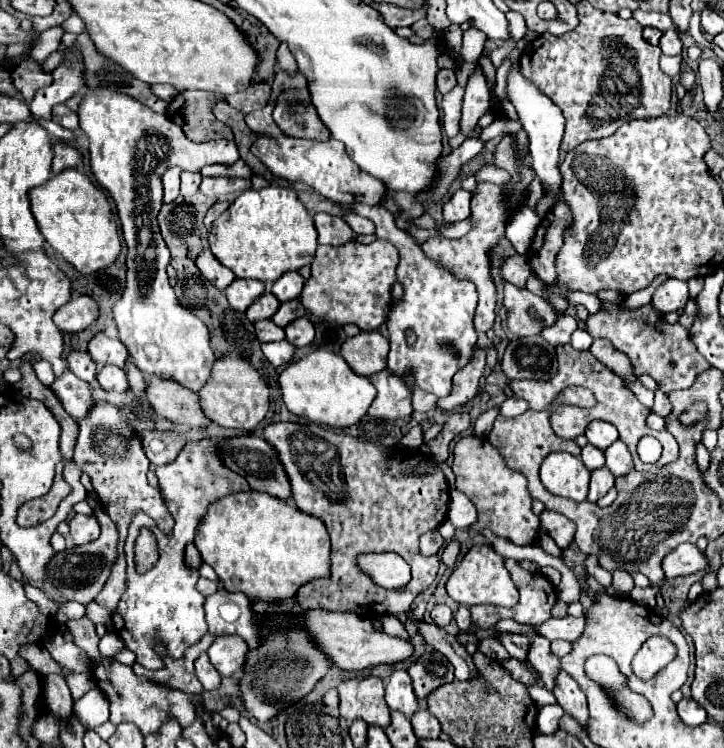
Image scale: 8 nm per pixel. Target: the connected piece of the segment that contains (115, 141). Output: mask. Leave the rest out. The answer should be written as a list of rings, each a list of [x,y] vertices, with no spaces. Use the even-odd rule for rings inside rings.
[[[85,88],[85,96],[77,108],[79,124],[85,136],[89,138],[89,154],[91,154],[91,172],[95,174],[95,180],[99,186],[103,186],[111,198],[115,200],[117,214],[123,224],[123,236],[129,248],[127,254],[127,286],[123,296],[113,308],[115,324],[119,328],[119,340],[129,350],[133,364],[143,374],[157,374],[161,378],[169,378],[179,382],[185,388],[191,388],[193,392],[199,392],[205,380],[211,374],[211,368],[215,364],[215,354],[209,344],[209,330],[207,326],[193,316],[187,308],[183,308],[173,292],[173,288],[167,282],[167,264],[169,264],[169,248],[165,246],[159,226],[157,226],[157,214],[161,208],[163,188],[161,188],[161,176],[167,168],[179,166],[187,172],[199,172],[205,164],[233,164],[239,160],[239,152],[233,140],[217,140],[217,142],[191,142],[185,138],[179,124],[169,120],[165,114],[157,114],[145,104],[133,100],[131,96],[111,90],[111,88]]]

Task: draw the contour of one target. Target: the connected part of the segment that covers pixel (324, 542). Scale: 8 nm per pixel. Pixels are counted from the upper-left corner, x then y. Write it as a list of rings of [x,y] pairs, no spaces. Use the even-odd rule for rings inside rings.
[[[261,492],[229,494],[221,502],[211,504],[209,512],[199,524],[195,546],[203,562],[217,572],[227,592],[243,592],[245,596],[263,602],[289,600],[297,594],[297,590],[303,584],[317,578],[325,578],[331,572],[329,570],[331,544],[329,544],[329,534],[325,530],[325,524],[319,518],[301,512],[297,506],[291,506],[283,500],[277,500]]]

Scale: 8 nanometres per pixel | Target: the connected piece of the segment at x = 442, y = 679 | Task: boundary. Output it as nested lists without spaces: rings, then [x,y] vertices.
[[[435,650],[421,654],[419,660],[413,662],[407,672],[413,680],[413,690],[419,700],[427,698],[427,694],[431,694],[435,688],[455,680],[453,664],[445,660],[441,652],[435,652]]]

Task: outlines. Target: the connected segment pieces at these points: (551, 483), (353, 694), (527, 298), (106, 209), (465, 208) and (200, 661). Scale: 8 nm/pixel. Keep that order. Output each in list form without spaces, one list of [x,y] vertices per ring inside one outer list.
[[[551,452],[541,464],[541,482],[551,494],[583,502],[587,498],[589,470],[573,454]]]
[[[381,678],[343,680],[339,684],[339,714],[347,720],[365,720],[369,726],[387,728],[389,708],[385,704],[385,688]]]
[[[505,282],[503,304],[507,308],[507,326],[517,336],[539,334],[543,326],[553,324],[557,318],[553,308],[549,308],[541,296],[509,282]]]
[[[57,142],[53,150],[55,150],[53,174],[57,176],[53,176],[49,182],[29,192],[31,212],[45,240],[81,274],[93,274],[113,264],[121,252],[121,240],[117,224],[113,220],[111,204],[107,202],[103,190],[95,186],[85,174],[81,174],[79,170],[65,170],[65,168],[79,168],[83,164],[81,152],[77,148],[65,142]]]
[[[457,190],[443,206],[443,218],[445,222],[459,222],[471,216],[471,194],[465,190]]]
[[[203,652],[203,654],[195,660],[195,674],[197,674],[197,678],[199,678],[199,682],[203,684],[205,690],[215,690],[215,688],[219,688],[221,676],[219,676],[219,672],[213,668],[213,664],[209,662],[207,652]]]

